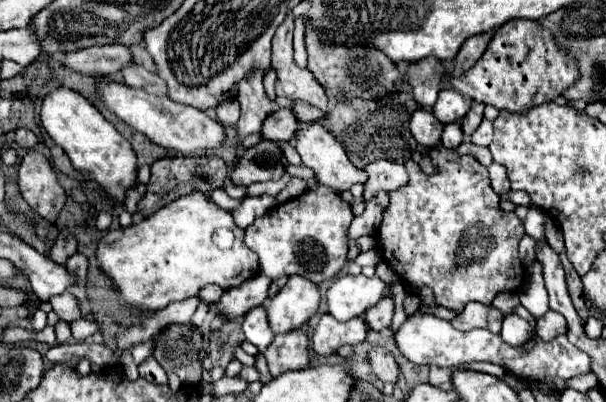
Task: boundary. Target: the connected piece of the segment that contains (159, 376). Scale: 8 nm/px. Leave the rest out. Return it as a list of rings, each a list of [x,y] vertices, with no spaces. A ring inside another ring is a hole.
[[[152,356],[138,365],[138,372],[141,378],[144,378],[149,382],[156,384],[168,383],[164,369]]]

